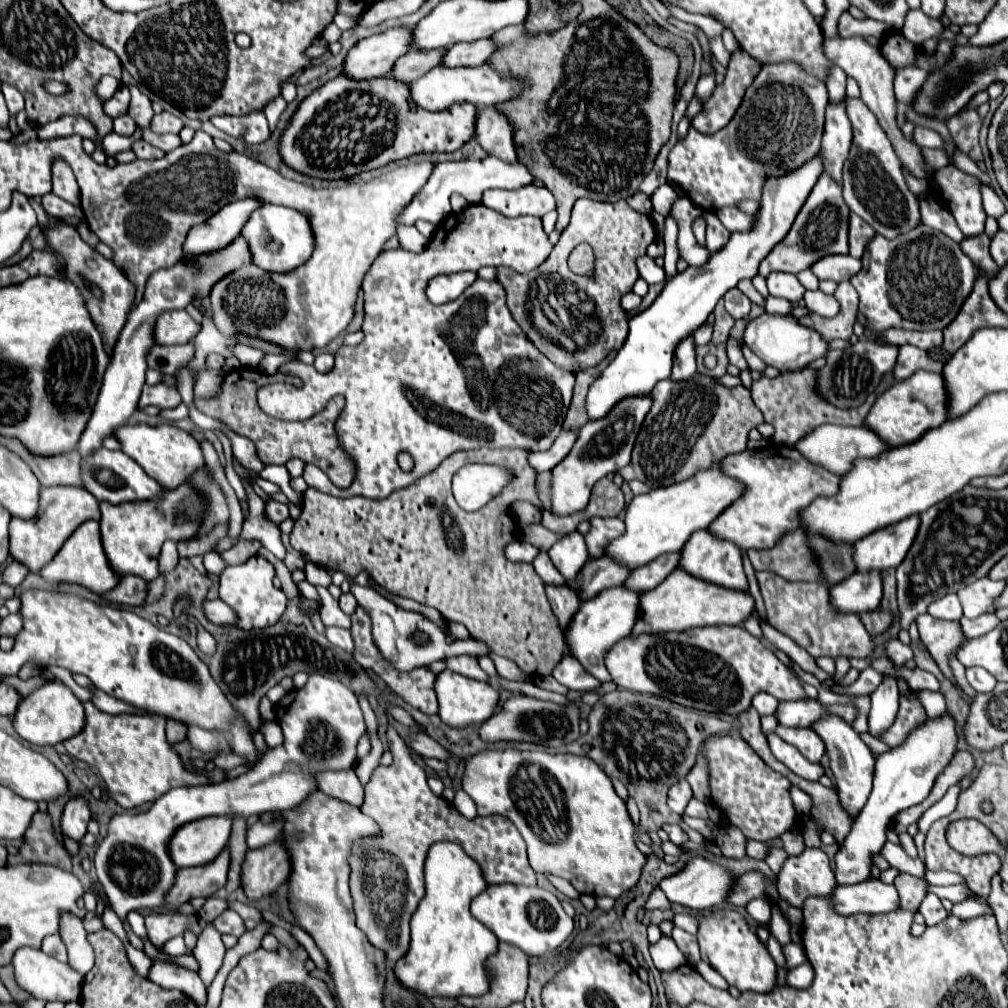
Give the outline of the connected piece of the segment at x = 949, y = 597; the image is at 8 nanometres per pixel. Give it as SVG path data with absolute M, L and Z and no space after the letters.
M946 594L944 598L932 602L928 606L928 614L940 620L960 620L962 618L962 606L956 594Z

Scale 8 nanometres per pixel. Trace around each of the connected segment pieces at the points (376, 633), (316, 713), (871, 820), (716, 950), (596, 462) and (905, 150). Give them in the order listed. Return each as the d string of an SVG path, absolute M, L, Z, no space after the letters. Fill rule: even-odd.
M352 584L350 592L356 596L358 604L364 606L364 610L368 610L368 616L372 620L372 638L376 642L376 648L380 650L382 658L394 666L396 670L400 672L410 672L414 670L416 666L426 666L430 662L436 662L436 660L442 660L442 658L450 658L450 656L460 656L460 654L488 654L488 648L486 644L478 642L478 640L466 640L466 642L448 642L444 632L432 622L428 620L424 614L420 612L412 612L412 610L404 610L400 606L396 606L394 602L390 602L388 598L384 598L382 594L378 594L376 590L372 590L370 586L356 586ZM416 630L422 630L430 636L430 644L428 646L414 646L410 642L410 634L416 632Z
M310 674L304 688L290 690L276 704L276 720L282 726L284 744L270 748L256 768L246 774L220 784L178 786L162 794L146 812L124 812L112 818L108 836L96 850L94 864L98 878L121 920L126 920L134 908L162 904L162 898L172 886L172 878L178 870L172 866L166 848L166 842L178 826L206 816L248 818L258 812L292 808L318 790L316 774L328 770L348 770L354 766L356 744L366 730L364 714L352 690L336 682L336 678Z
M944 712L936 718L926 718L916 726L900 746L890 748L888 752L876 756L876 774L872 794L858 814L850 834L844 840L844 846L836 854L836 882L838 884L858 884L870 878L870 856L880 852L886 842L886 828L892 824L896 812L920 804L932 790L936 778L944 772L948 762L952 762L958 746L956 720L950 712Z
M660 888L652 892L652 910L654 908L670 908L672 912L684 910L684 914L698 918L698 944L700 954L706 964L710 964L718 974L726 978L730 986L736 986L740 992L770 992L776 986L776 962L768 954L768 948L760 942L756 932L748 926L746 918L738 910L730 908L714 908L714 910L688 910L686 906L672 906Z
M648 396L644 398L626 398L624 402L616 404L612 412L600 420L588 422L580 428L576 446L568 452L564 462L552 468L552 480L550 480L550 510L556 516L566 516L582 510L590 500L590 490L596 484L596 480L604 478L608 472L618 472L620 468L628 466L632 446L636 440L636 434L642 426L644 416L648 414L652 406L652 400Z
M852 36L852 38L832 38L832 40L826 38L826 40L824 40L824 52L826 52L826 56L828 56L836 66L840 66L848 76L852 76L852 78L858 82L860 92L862 92L860 98L862 98L864 104L876 114L876 118L878 118L880 126L884 128L888 140L892 142L894 152L898 154L900 162L902 162L914 176L918 176L918 178L928 178L928 176L932 174L932 170L924 164L924 160L922 160L922 156L920 156L920 148L918 148L916 144L908 142L908 140L902 136L900 128L896 126L896 98L894 98L894 88L892 88L892 80L894 80L894 74L896 74L896 72L894 72L894 70L890 68L890 64L882 58L880 48L866 44L862 36Z

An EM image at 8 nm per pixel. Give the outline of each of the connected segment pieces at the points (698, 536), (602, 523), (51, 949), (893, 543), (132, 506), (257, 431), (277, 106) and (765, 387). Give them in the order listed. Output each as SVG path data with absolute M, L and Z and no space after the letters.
M700 530L700 532L692 534L692 538L688 538L688 546L684 546L684 550L680 550L678 568L694 574L694 578L700 578L700 580L724 586L724 588L748 592L748 578L746 578L744 568L742 568L740 548L734 546L732 542L714 538L708 530Z
M616 516L616 518L592 518L590 520L592 528L586 534L586 544L588 544L588 552L590 558L598 558L604 554L604 546L618 538L620 534L624 534L624 522Z
M46 936L44 942L42 942L42 950L52 956L52 958L58 958L60 962L66 962L66 948L62 942L52 942L52 936Z
M910 516L904 522L896 522L876 534L870 534L854 544L852 560L856 562L856 570L878 570L884 572L888 568L900 566L908 546L912 546L916 530L920 526L918 516Z
M182 484L176 490L164 492L164 498L158 502L124 502L124 504L110 504L100 502L100 532L102 532L102 546L112 570L118 576L140 576L146 582L152 582L160 576L158 572L158 558L166 538L174 540L188 540L196 536L198 524L202 520L202 500L190 488L190 484Z
M236 368L230 370L224 376L224 384L222 384L222 394L216 400L196 400L196 408L202 410L204 414L212 416L212 418L222 418L236 434L246 436L254 442L258 458L264 464L284 465L292 458L300 458L304 462L316 464L318 468L322 468L330 478L338 478L338 480L350 480L352 478L352 470L354 464L348 460L348 456L344 454L344 450L340 448L338 440L336 440L336 432L334 432L334 422L338 418L338 414L344 408L344 396L334 396L328 406L318 412L316 416L302 420L302 422L284 422L284 420L276 420L272 416L266 416L258 402L256 402L256 392L258 388L276 382L292 382L294 386L302 386L302 381L296 376L286 376L286 374L264 374L260 370L252 370L252 368Z
M280 96L280 98L274 98L274 102L270 102L270 104L264 108L264 114L266 114L268 124L270 124L270 128L272 128L272 130L276 128L276 122L278 122L280 114L284 112L284 108L286 108L286 102L284 102L284 98L282 98L282 96Z
M806 368L802 372L786 372L780 374L778 378L766 378L760 376L758 382L752 384L752 400L754 404L762 410L764 420L768 424L774 426L774 444L782 444L782 446L794 446L796 440L800 440L802 436L806 436L808 432L812 432L816 426L820 424L842 424L842 426L862 426L864 416L868 414L870 406L874 404L874 400L892 386L894 382L894 374L886 374L880 382L880 386L866 398L866 402L858 408L852 410L840 410L838 406L832 406L820 392L818 392L818 370L814 368Z

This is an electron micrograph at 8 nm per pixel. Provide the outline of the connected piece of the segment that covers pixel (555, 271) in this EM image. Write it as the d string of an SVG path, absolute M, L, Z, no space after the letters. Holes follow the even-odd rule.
M578 198L572 208L572 218L566 230L560 234L552 254L536 270L518 274L512 268L498 268L496 280L504 286L508 296L508 308L524 334L558 366L566 370L584 370L596 366L612 350L618 350L628 336L628 312L620 306L624 294L628 294L636 282L636 258L646 254L648 244L656 240L656 228L644 214L632 210L626 200L620 202L596 202L590 198ZM580 242L588 242L596 254L594 276L578 276L570 272L566 258ZM558 310L566 310L568 318L562 322Z

